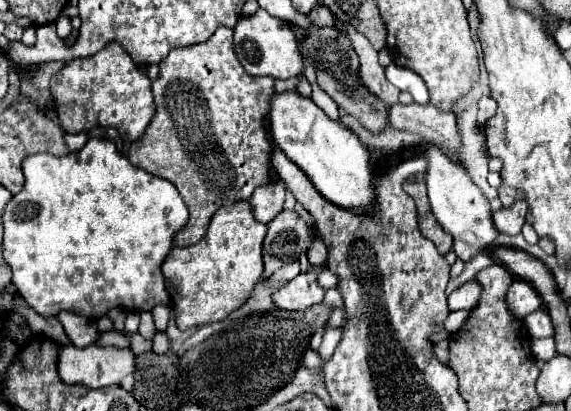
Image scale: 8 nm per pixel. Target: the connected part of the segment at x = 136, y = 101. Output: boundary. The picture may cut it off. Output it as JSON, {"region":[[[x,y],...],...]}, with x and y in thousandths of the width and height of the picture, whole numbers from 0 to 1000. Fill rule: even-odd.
{"region":[[[193,105],[158,139],[116,153],[88,197],[95,260],[112,319],[144,324],[165,309],[203,309],[221,343],[238,343],[270,290],[263,192],[207,109]]]}

